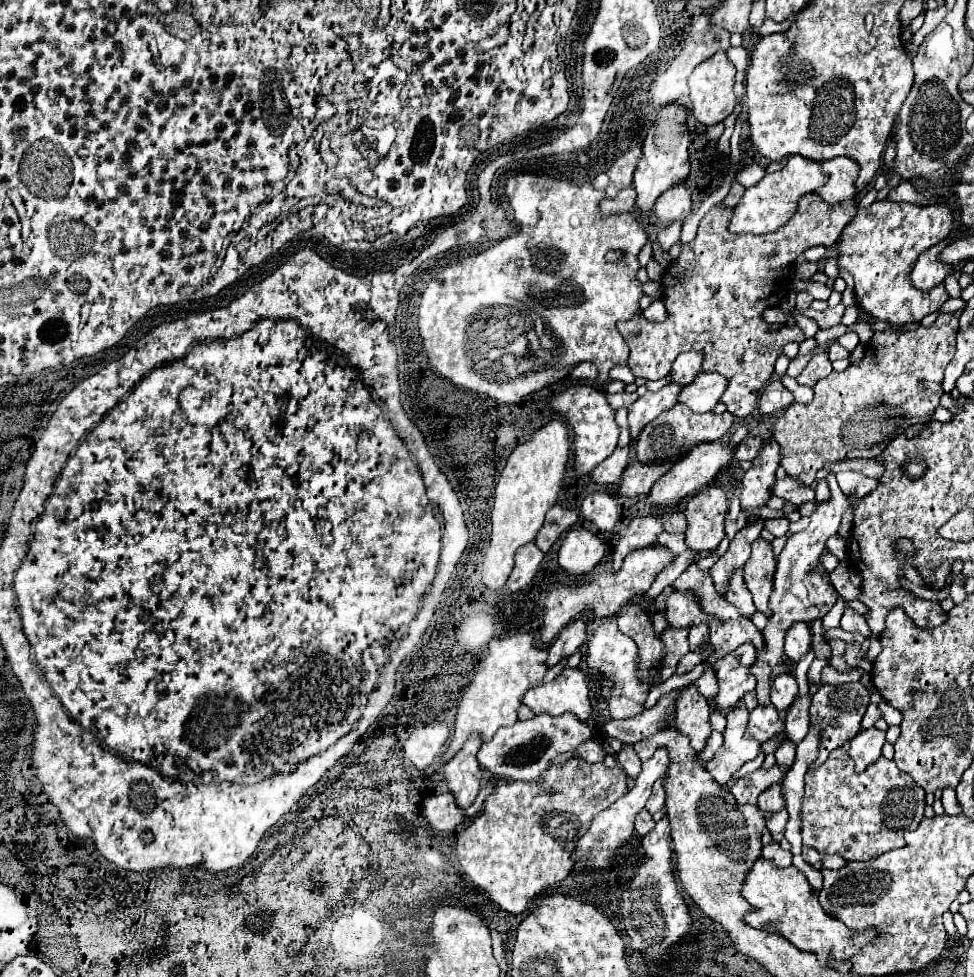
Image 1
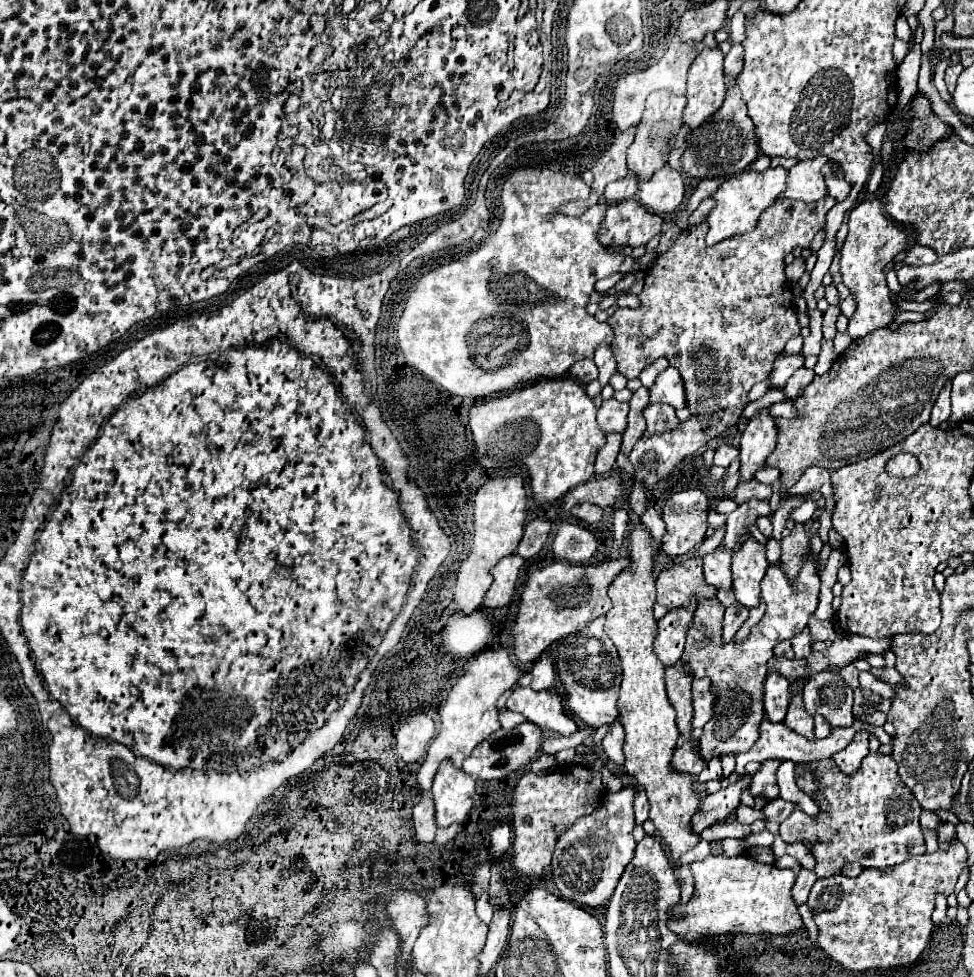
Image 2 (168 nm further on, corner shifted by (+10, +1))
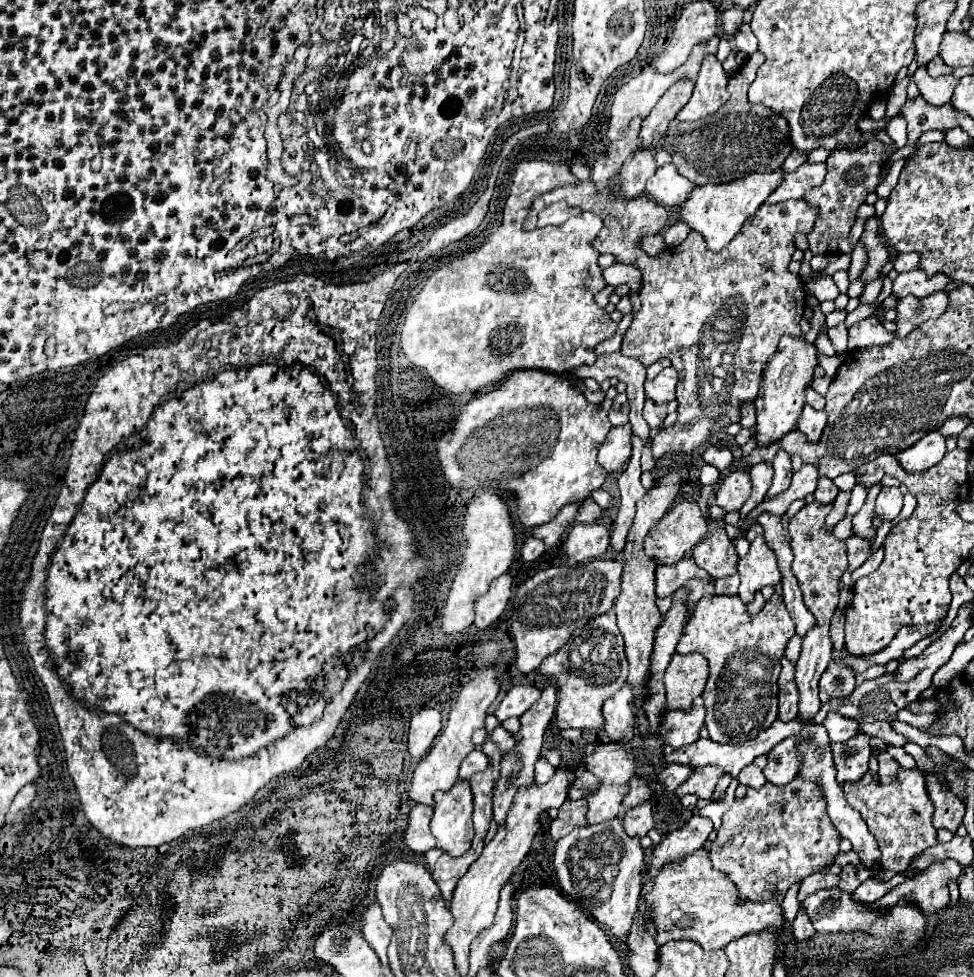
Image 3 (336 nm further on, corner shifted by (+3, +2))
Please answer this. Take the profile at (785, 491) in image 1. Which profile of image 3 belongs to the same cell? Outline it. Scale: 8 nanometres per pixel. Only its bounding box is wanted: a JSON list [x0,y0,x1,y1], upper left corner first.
[716,469,752,513]

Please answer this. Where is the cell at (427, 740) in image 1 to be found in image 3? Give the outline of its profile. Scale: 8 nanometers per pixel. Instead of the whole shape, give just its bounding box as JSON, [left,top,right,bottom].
[408,709,440,757]

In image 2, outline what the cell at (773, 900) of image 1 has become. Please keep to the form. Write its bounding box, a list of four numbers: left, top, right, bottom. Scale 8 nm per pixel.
[667,856,805,942]

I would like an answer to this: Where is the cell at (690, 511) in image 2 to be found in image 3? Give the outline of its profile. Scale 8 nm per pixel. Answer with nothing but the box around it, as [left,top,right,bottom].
[644,501,708,565]

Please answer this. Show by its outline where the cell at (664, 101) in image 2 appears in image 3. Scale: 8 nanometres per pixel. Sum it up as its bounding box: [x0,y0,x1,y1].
[640,77,694,147]

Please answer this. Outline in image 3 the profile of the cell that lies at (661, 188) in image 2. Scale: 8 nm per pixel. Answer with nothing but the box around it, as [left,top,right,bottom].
[646,163,694,207]

